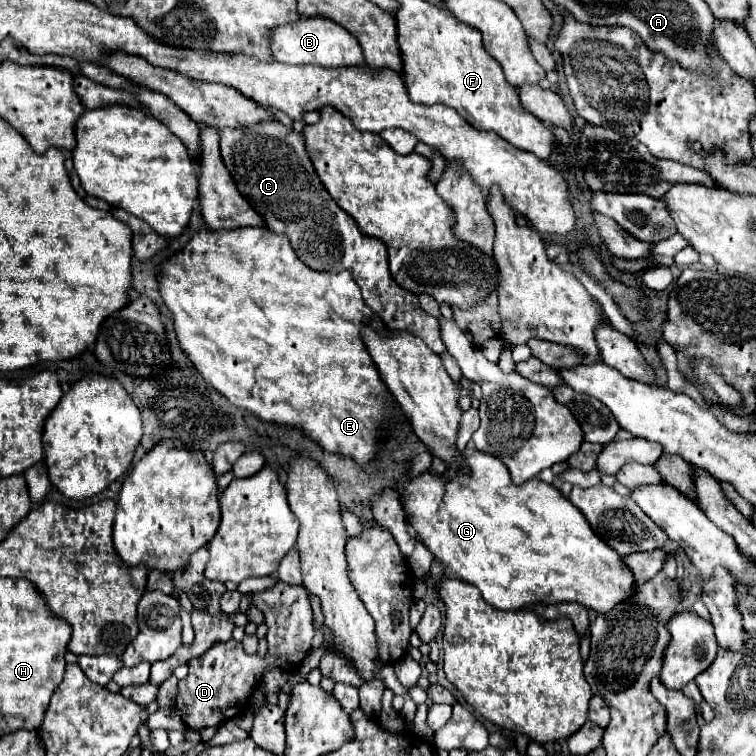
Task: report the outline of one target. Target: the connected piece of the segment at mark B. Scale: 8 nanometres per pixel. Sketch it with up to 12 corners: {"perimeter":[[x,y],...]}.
{"perimeter":[[325,16],[273,28],[285,64],[365,64],[355,36]]}

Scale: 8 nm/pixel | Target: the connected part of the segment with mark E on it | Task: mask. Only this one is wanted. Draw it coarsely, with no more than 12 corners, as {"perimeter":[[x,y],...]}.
{"perimeter":[[267,228],[159,264],[231,404],[363,468],[391,396],[351,272]]}

